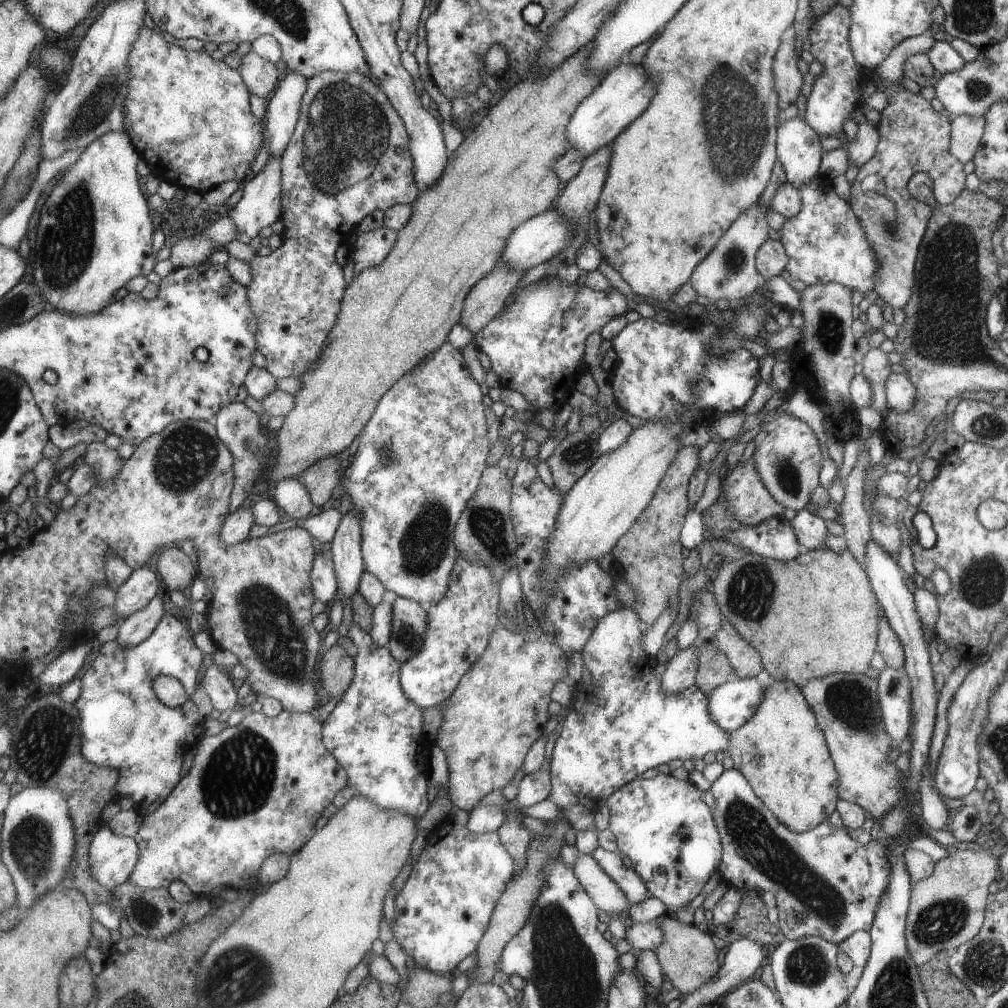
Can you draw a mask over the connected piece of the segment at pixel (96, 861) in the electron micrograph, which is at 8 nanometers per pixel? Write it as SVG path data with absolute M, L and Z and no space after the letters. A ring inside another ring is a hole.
M105 824L91 843L90 872L100 885L113 890L115 886L127 884L139 856L140 847L134 838L115 834Z

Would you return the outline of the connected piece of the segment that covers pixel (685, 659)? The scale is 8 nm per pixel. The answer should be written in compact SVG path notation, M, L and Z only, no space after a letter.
M694 640L691 646L678 650L665 664L660 678L663 694L679 694L680 690L694 684L698 644Z

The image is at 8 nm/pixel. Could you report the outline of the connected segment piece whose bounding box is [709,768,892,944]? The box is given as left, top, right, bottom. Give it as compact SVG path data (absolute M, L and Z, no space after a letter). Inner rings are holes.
M737 769L724 770L721 775L712 782L709 788L713 795L713 822L716 823L716 829L721 835L721 866L717 868L720 873L722 884L732 885L733 887L743 886L745 890L772 890L776 902L776 910L778 911L778 919L776 925L781 930L785 938L793 940L802 936L812 936L825 939L827 942L839 944L845 938L851 936L856 931L868 931L869 927L873 924L873 919L876 917L877 902L881 900L881 894L885 894L889 882L889 870L891 870L891 861L885 856L885 846L879 844L875 840L869 840L867 844L860 845L855 842L845 827L833 828L831 824L825 820L821 824L817 824L815 828L797 834L789 830L787 826L783 826L776 815L770 811L763 800L755 793L752 787L749 786L748 779L744 777Z

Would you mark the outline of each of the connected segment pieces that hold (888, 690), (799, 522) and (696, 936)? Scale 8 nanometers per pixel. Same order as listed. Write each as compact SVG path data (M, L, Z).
M884 667L873 676L877 681L877 700L879 700L885 732L900 743L907 736L909 724L911 724L911 682L903 668Z
M803 508L798 510L789 522L798 544L809 550L825 549L823 538L827 534L827 526L825 526L825 521L821 517L814 516Z
M663 918L657 923L663 934L663 942L655 948L659 968L665 979L682 994L691 994L701 984L709 981L719 969L717 952L713 948L713 940L701 932L701 927L695 928L694 924L681 924L678 920Z

